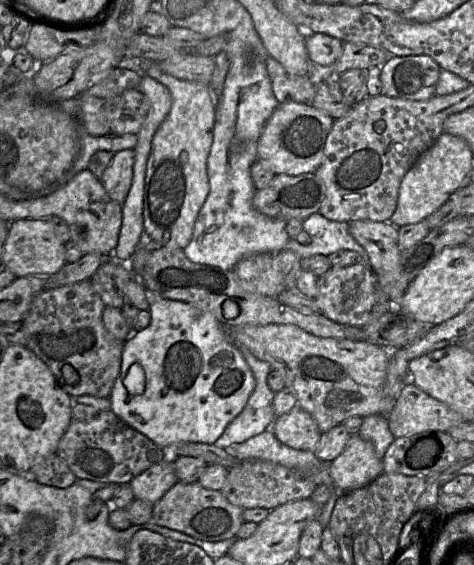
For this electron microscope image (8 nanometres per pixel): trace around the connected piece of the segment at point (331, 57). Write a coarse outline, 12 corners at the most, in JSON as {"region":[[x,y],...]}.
{"region":[[307,33],[314,65],[329,72],[344,42],[325,33]]}

